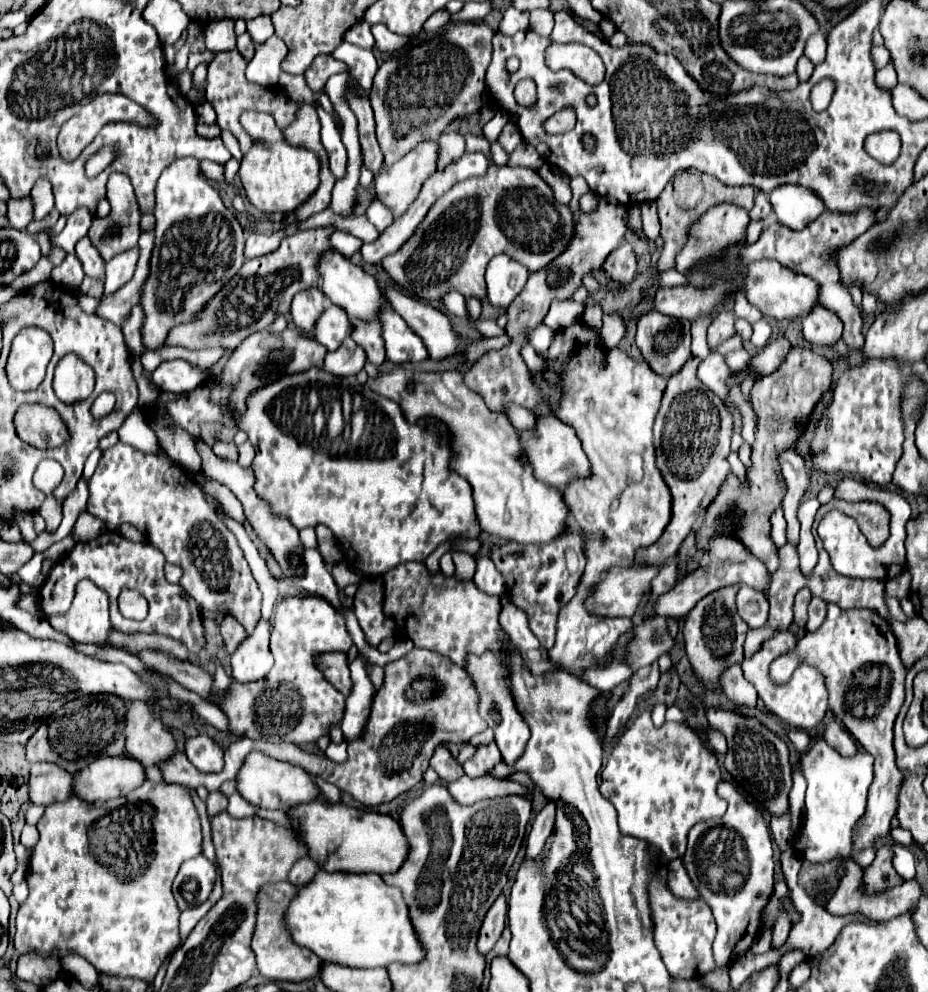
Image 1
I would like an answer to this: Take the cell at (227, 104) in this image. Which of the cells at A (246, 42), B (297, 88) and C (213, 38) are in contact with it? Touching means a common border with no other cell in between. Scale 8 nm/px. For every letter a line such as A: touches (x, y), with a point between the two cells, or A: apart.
A: touches (241, 54)
B: touches (287, 93)
C: touches (225, 50)

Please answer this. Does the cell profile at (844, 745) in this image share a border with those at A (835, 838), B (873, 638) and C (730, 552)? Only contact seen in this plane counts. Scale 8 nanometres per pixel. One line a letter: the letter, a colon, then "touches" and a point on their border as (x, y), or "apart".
A: touches (836, 751)
B: touches (845, 728)
C: apart

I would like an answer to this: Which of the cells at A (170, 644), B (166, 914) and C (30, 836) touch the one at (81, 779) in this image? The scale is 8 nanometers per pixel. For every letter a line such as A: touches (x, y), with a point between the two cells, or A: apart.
A: apart
B: touches (108, 799)
C: apart

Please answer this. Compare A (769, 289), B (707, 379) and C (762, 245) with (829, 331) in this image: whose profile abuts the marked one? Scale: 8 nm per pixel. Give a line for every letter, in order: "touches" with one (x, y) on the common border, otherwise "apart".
A: touches (809, 312)
B: apart
C: touches (831, 312)

